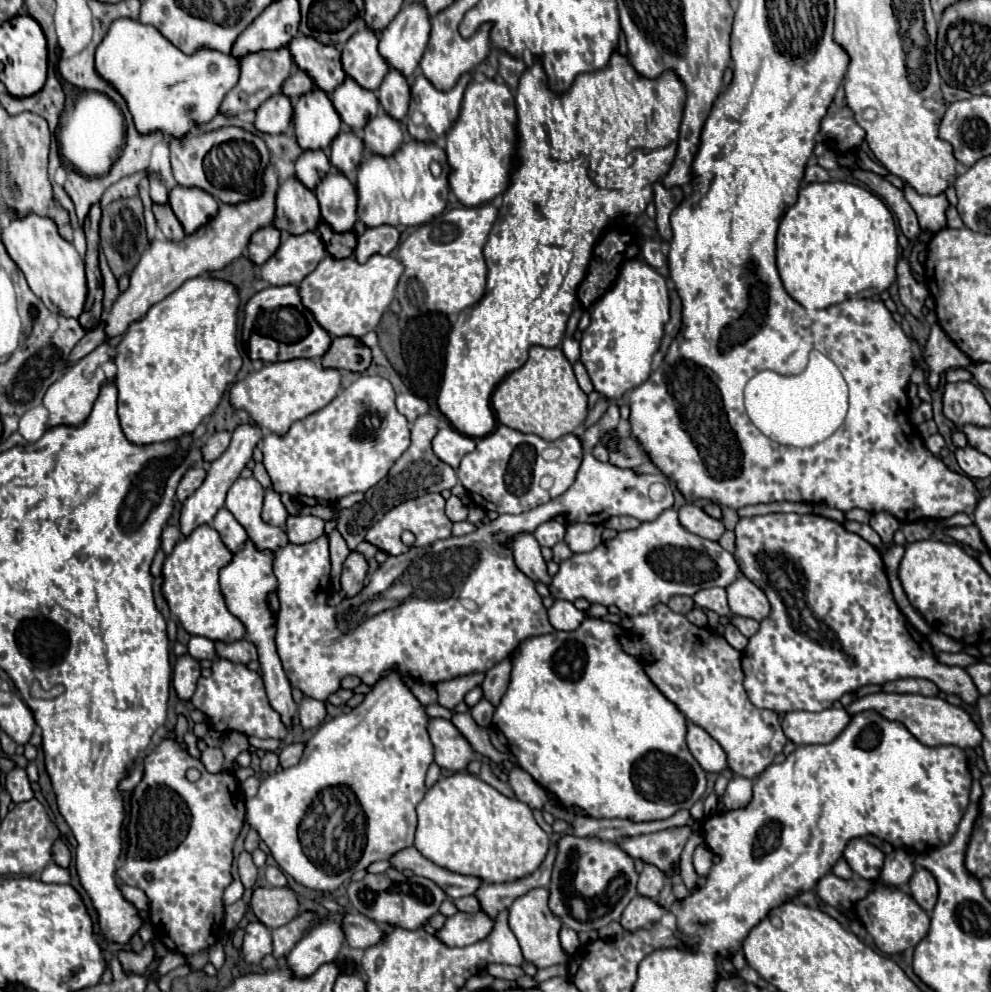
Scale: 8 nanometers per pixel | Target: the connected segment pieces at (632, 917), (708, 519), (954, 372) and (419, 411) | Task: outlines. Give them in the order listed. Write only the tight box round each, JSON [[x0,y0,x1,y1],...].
[[620,896,666,932],[680,504,724,540],[945,368,973,383],[396,394,430,422]]

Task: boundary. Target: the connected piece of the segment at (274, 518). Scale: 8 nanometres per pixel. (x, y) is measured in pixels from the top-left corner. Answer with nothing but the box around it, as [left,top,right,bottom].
[262,488,288,526]

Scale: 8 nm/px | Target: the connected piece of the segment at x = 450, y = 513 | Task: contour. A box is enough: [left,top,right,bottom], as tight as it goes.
[446,496,468,522]

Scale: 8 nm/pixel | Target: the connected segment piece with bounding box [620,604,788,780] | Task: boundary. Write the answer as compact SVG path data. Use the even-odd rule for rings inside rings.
M658 604L650 614L634 616L630 634L640 636L640 640L634 642L632 638L622 636L622 646L630 654L652 662L646 666L646 672L662 694L672 700L688 720L706 728L726 752L728 768L734 774L746 776L748 780L758 778L772 764L774 756L782 752L788 738L780 728L776 712L756 708L748 700L742 680L740 652L724 638L708 628L690 624L686 616L672 612L664 604ZM696 676L700 676L702 682L694 682Z

